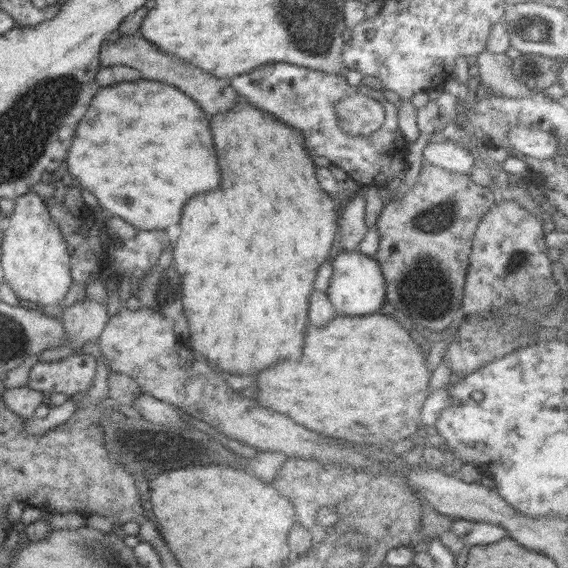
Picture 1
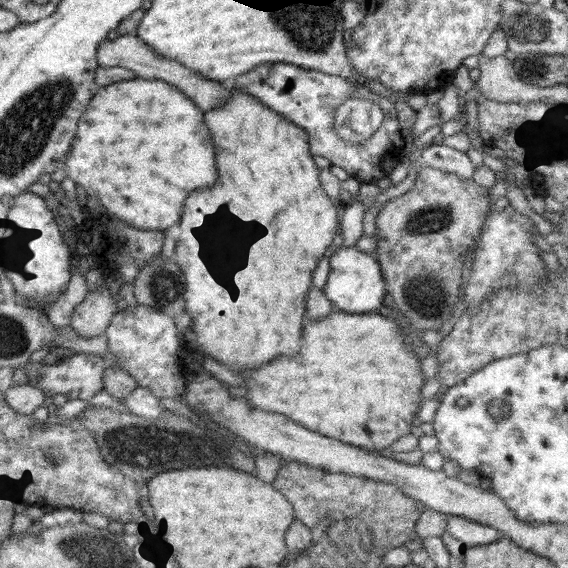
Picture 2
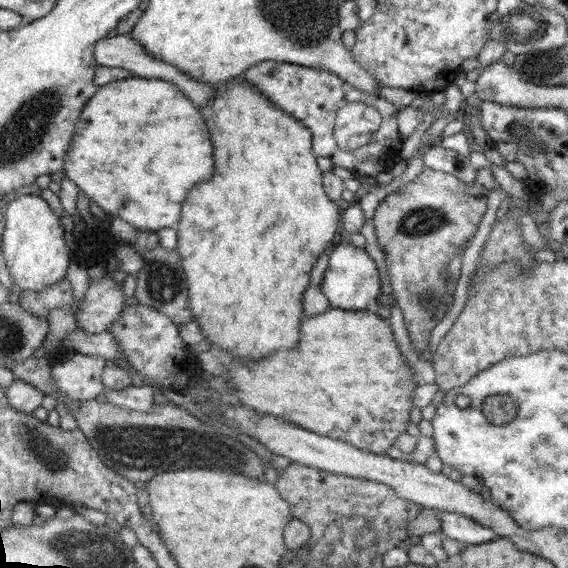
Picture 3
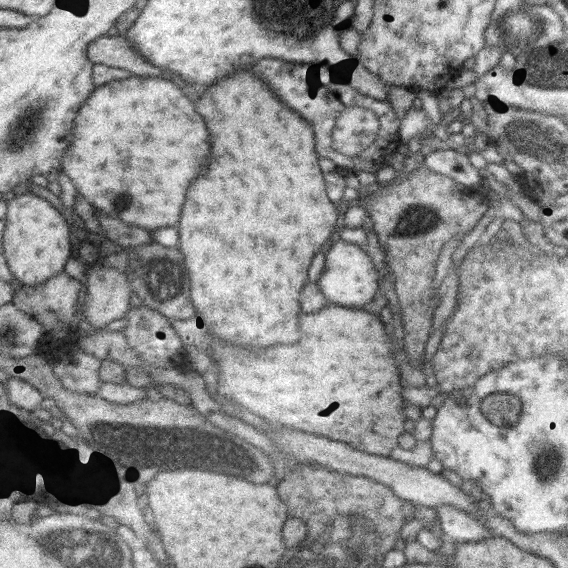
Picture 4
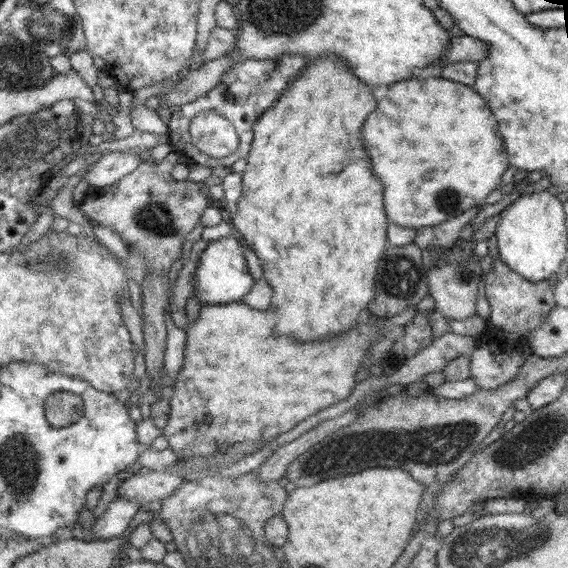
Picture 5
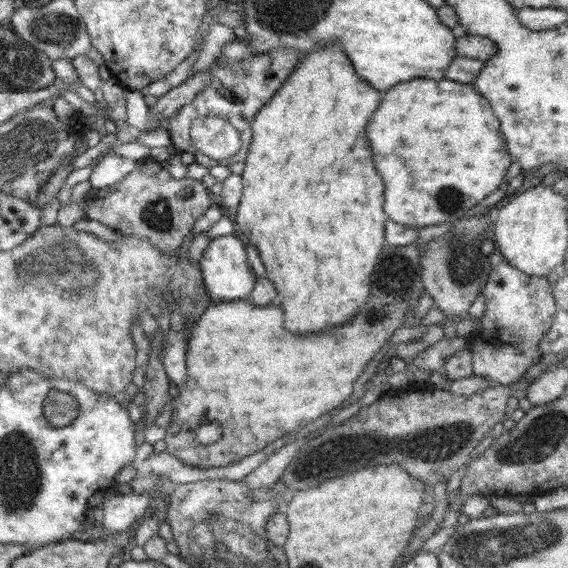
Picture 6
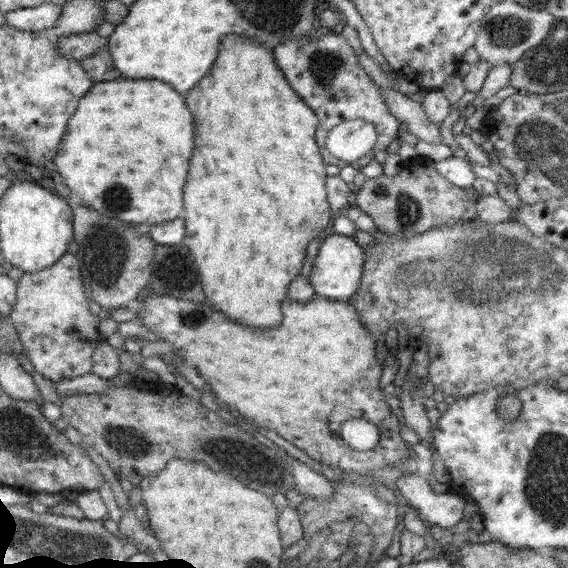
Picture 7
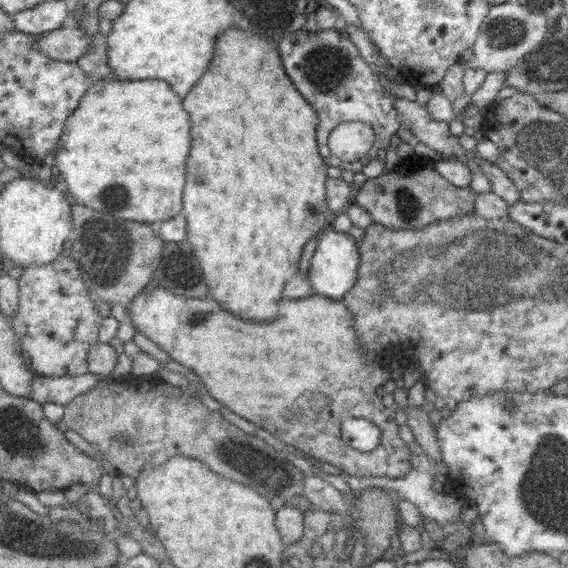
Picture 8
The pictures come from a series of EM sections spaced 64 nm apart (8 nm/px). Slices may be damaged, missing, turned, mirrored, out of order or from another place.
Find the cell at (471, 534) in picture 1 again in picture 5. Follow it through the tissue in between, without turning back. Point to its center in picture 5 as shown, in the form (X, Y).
(115, 520)

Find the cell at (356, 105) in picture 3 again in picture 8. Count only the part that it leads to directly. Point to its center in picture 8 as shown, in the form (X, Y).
(351, 141)

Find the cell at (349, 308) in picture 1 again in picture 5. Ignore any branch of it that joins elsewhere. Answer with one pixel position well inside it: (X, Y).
(223, 278)

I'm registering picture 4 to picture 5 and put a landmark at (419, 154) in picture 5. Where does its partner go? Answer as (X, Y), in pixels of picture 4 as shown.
(148, 154)

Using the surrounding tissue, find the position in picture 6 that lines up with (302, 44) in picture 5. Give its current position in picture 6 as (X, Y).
(302, 44)

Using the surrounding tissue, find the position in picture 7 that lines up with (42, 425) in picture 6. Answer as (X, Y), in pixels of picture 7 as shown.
(525, 425)

